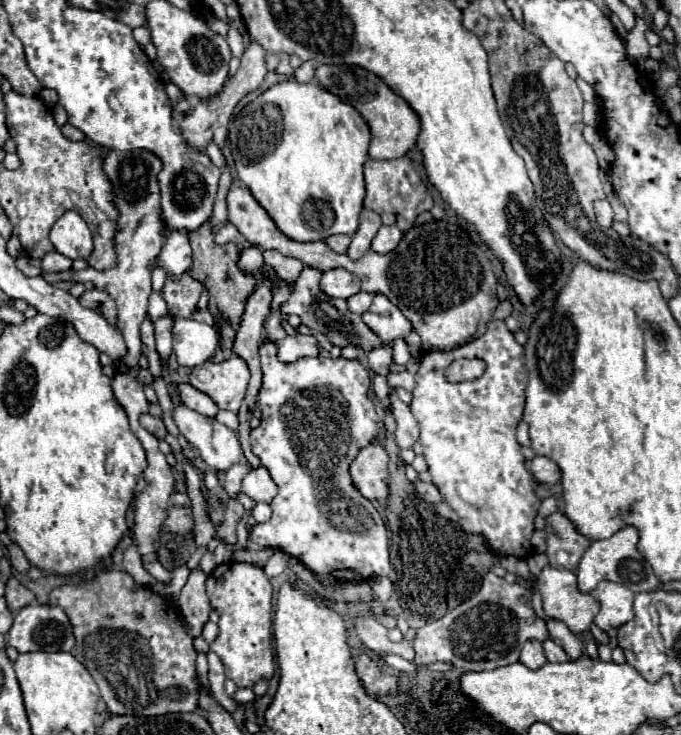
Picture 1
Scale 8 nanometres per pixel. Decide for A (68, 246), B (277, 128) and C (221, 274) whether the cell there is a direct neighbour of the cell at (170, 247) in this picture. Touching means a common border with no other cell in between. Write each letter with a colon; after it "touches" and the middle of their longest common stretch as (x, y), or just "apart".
A: apart
B: apart
C: touches (191, 250)

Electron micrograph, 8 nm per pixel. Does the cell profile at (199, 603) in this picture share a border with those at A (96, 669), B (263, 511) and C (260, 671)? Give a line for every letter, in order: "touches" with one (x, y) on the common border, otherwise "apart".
A: touches (182, 620)
B: apart
C: touches (207, 593)

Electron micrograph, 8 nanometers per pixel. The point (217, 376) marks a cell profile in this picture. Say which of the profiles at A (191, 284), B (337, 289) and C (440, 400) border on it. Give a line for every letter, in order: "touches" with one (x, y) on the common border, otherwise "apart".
A: apart
B: apart
C: apart

